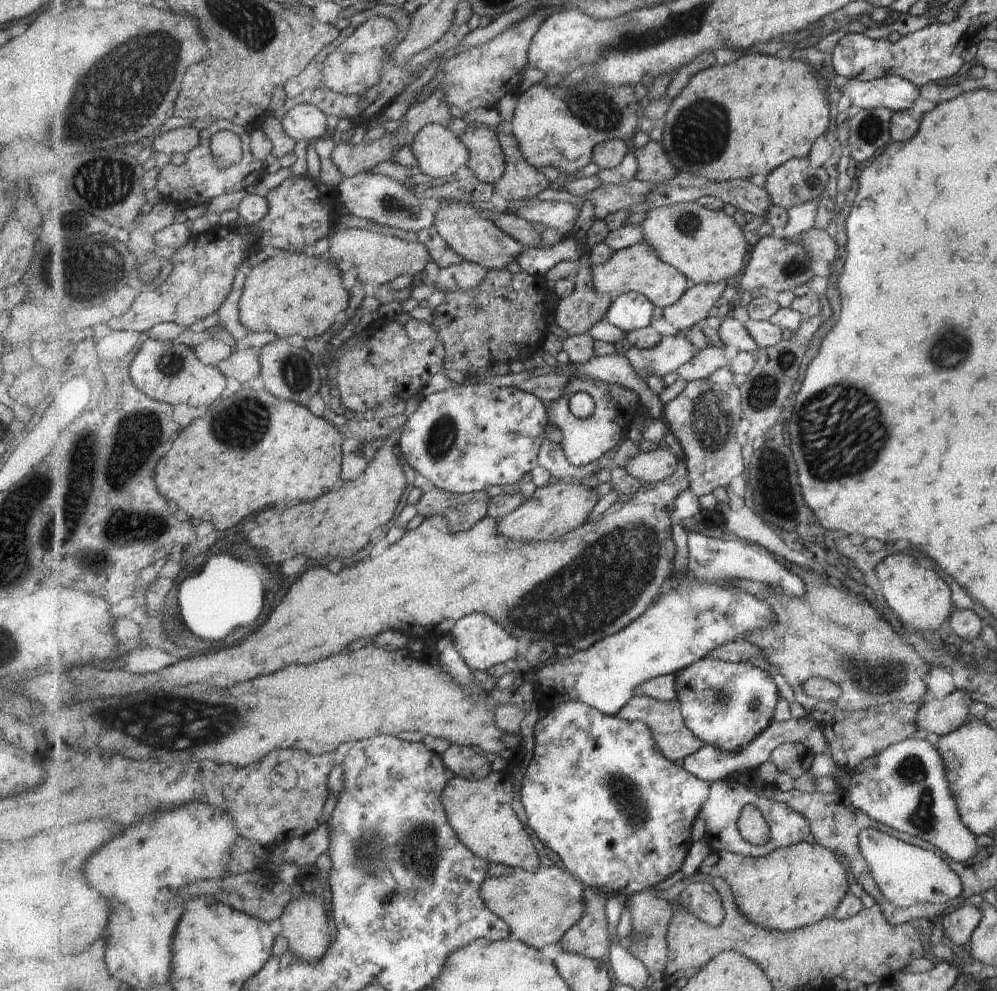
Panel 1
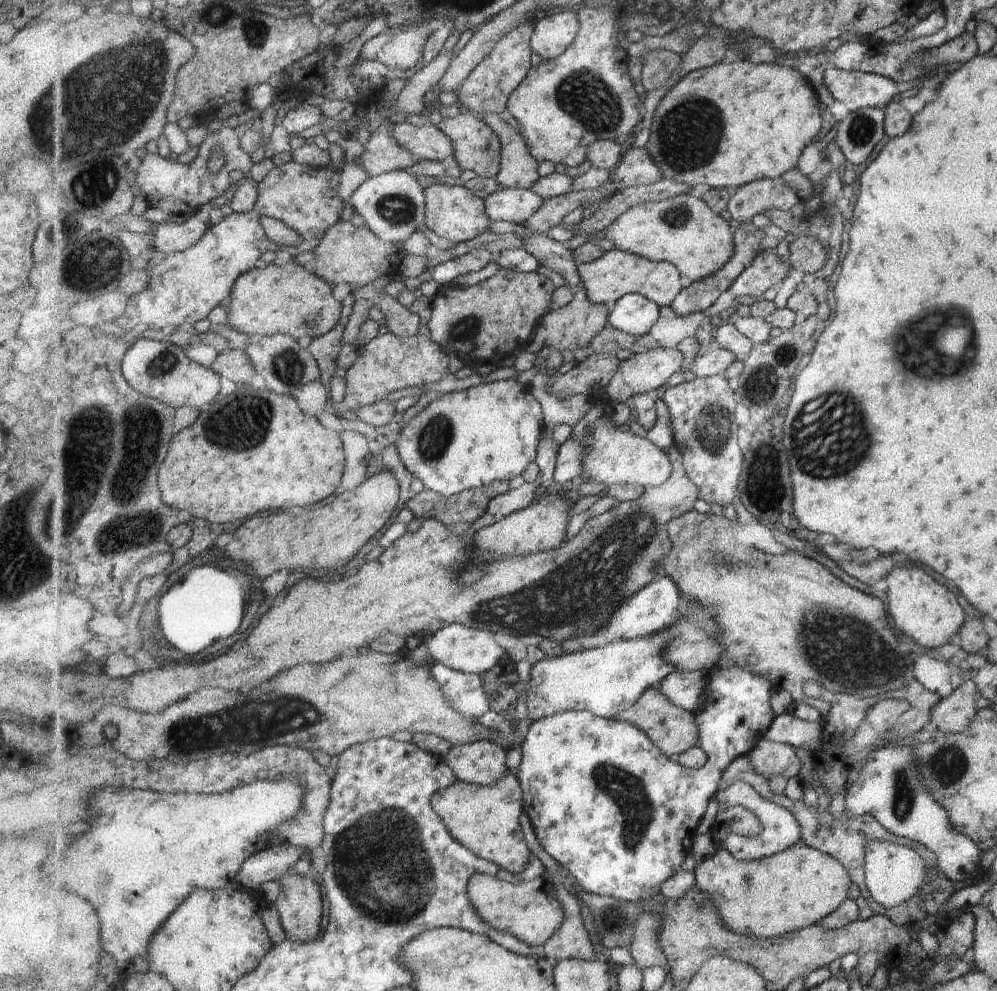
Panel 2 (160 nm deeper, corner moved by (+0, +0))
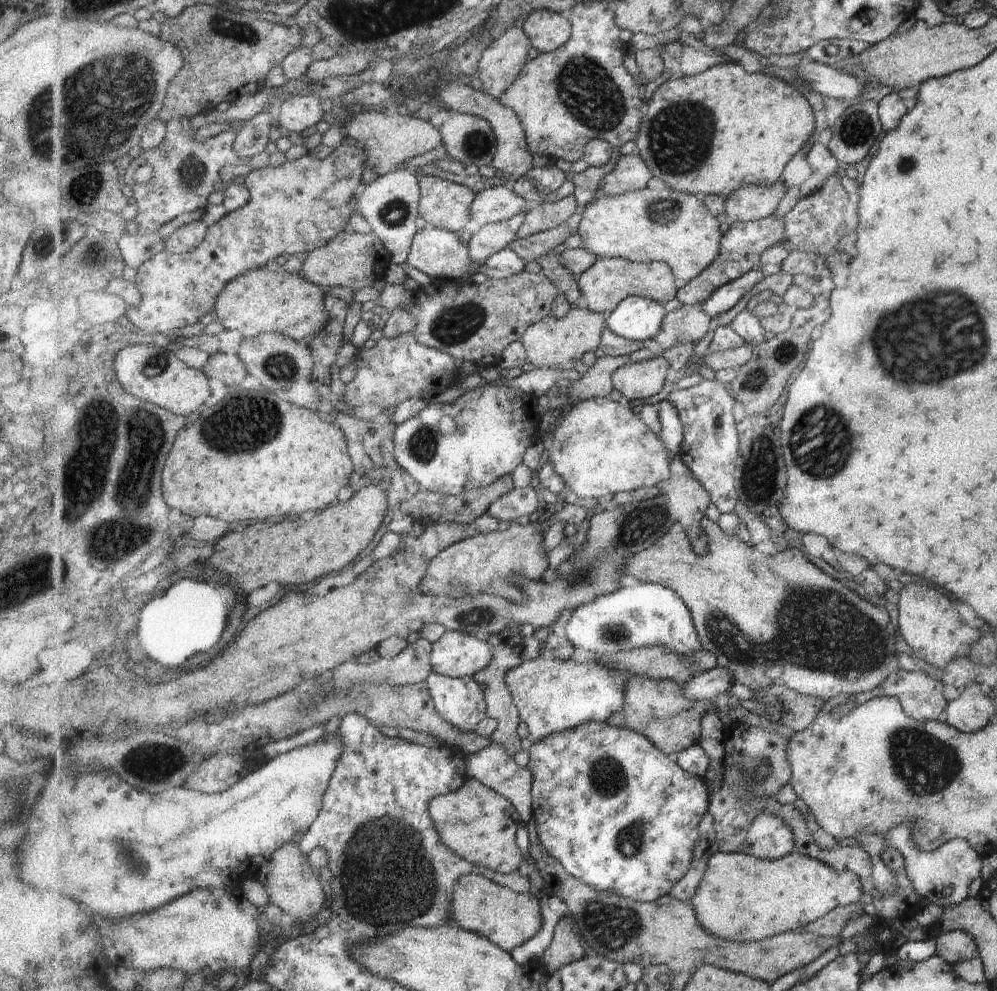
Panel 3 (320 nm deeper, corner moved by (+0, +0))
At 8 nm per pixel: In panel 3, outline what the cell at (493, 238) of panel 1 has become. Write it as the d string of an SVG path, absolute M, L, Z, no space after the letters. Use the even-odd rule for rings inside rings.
M420 173L415 176L419 179L422 190L420 216L427 222L427 225L448 228L450 231L460 234L465 228L466 221L471 218L471 204L475 200L475 191L472 191L468 186L446 181L444 178Z

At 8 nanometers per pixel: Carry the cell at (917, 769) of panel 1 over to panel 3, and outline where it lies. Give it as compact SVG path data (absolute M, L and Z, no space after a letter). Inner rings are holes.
M906 824L895 825L890 828L883 836L885 846L894 848L902 856L902 864L904 866L905 874L912 884L912 890L920 897L925 899L925 902L932 902L933 904L939 904L941 907L948 907L959 904L962 900L965 900L967 896L967 889L969 884L975 878L980 878L980 861L981 856L975 852L975 849L971 848L967 842L961 839L951 839L946 843L943 843L939 848L932 851L920 851L910 837L912 831L910 826Z

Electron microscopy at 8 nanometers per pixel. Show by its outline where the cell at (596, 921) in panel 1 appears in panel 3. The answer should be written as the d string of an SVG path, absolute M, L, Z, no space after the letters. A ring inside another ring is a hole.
M565 917L560 922L560 925L555 929L551 946L547 948L541 958L549 972L559 971L563 965L571 964L586 956L570 921L570 918Z

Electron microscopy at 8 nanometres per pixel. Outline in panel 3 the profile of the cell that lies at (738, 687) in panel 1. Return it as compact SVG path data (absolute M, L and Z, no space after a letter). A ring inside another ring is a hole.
M591 721L568 731L552 734L538 743L532 743L528 752L530 760L527 767L532 770L534 776L532 807L538 835L543 846L562 863L565 870L597 890L613 891L637 902L655 902L662 896L669 895L693 865L694 850L700 839L699 827L702 824L702 818L710 810L711 794L705 780L683 770L674 757L666 755L654 742L651 742L639 731L611 726L609 722Z

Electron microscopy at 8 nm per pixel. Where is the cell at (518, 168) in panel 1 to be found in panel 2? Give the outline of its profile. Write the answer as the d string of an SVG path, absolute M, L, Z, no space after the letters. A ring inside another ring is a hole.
M483 114L481 118L499 135L502 142L502 165L496 179L503 189L529 189L539 177L539 163L531 154L522 132L512 128L499 114Z

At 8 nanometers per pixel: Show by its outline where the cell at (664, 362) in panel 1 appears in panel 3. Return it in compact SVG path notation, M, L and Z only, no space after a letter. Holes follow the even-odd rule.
M661 355L647 361L628 364L615 371L614 388L619 390L621 397L626 400L655 396L664 390L665 382L668 382L669 368L669 361Z

